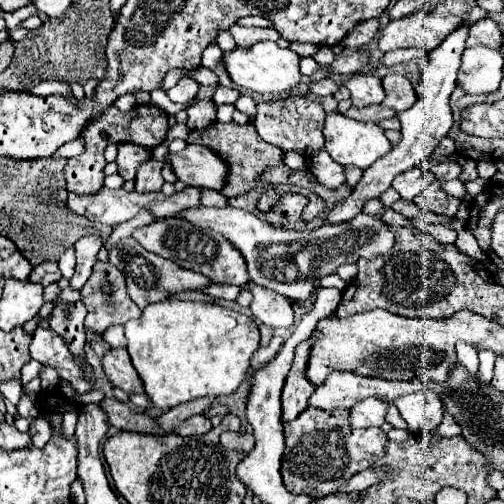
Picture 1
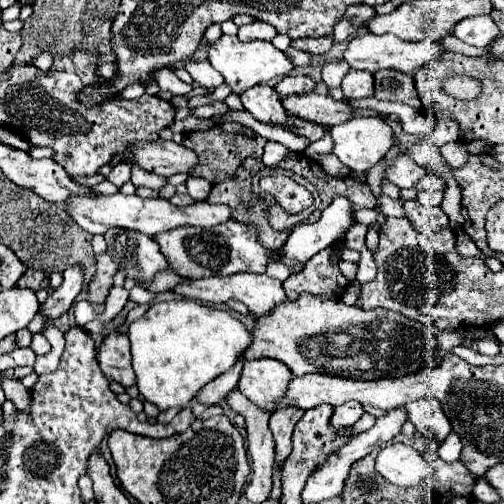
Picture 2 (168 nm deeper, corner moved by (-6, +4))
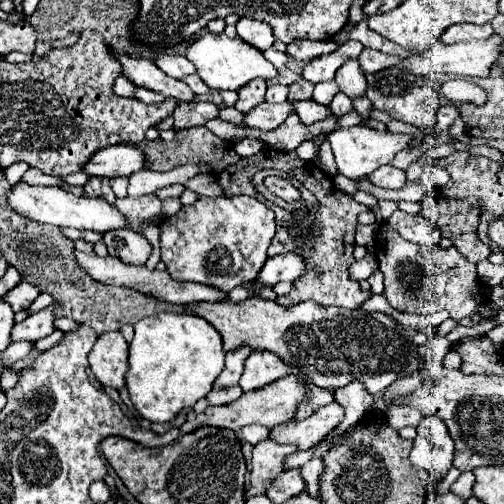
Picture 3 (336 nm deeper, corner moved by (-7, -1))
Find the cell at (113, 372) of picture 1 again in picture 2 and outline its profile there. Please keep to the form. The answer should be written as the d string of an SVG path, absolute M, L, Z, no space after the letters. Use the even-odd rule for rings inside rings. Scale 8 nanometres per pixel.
M110 333L104 337L98 355L96 355L102 373L124 387L130 387L136 383L136 375L130 363L130 339L128 335Z

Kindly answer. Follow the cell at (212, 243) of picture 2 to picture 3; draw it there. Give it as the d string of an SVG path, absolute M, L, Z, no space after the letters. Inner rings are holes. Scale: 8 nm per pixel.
M219 196L219 198L199 198L197 202L223 202L223 208L189 208L183 206L177 214L163 218L159 230L161 240L161 260L167 264L167 272L181 282L201 282L211 284L215 288L223 288L225 292L235 286L245 284L245 280L257 280L265 260L267 246L275 236L275 214L263 202L251 196Z

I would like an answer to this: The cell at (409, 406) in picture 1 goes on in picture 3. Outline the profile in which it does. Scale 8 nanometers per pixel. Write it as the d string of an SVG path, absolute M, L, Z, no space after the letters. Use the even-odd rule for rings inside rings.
M423 416L419 426L417 426L417 438L415 438L415 446L411 450L411 462L413 462L413 466L425 468L425 470L431 472L431 476L433 476L433 484L429 486L429 496L431 498L437 496L435 494L437 484L447 474L447 470L453 466L451 460L453 460L453 440L451 440L451 436L447 432L447 426L437 416Z

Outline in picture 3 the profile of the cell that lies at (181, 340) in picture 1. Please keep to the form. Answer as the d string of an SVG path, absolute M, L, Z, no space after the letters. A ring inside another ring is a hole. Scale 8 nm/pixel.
M161 312L145 316L135 324L135 338L129 344L129 372L127 390L139 414L151 422L169 422L181 408L191 408L197 400L211 392L211 384L221 374L225 362L225 350L221 334L201 316Z

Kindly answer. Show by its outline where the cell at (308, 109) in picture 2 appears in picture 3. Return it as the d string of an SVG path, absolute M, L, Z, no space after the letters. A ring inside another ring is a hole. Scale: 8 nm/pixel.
M285 100L281 104L263 102L259 104L259 108L253 108L251 112L245 114L245 124L259 130L275 130L293 112L295 112L295 106L291 100Z

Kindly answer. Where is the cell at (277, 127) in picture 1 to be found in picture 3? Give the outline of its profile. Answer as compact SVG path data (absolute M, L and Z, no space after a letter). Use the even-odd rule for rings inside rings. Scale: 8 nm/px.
M253 80L251 84L247 84L247 88L239 90L239 100L237 100L235 108L241 112L249 112L263 100L265 100L265 84L263 84L263 80Z

